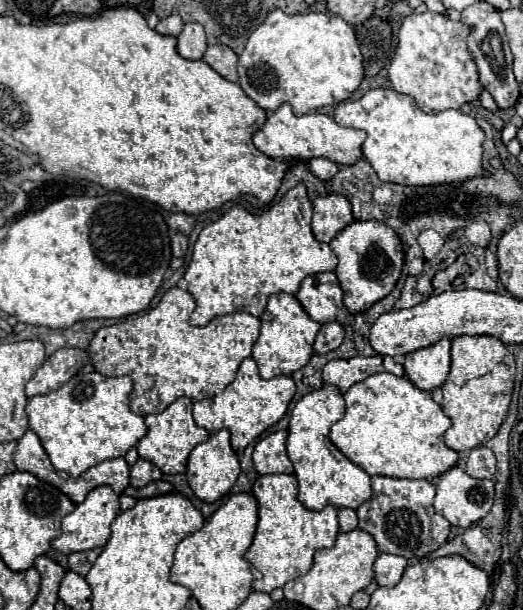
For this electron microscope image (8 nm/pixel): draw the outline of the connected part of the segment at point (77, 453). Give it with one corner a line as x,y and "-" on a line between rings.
100,373
74,375
60,389
32,397
26,405
28,427
40,437
52,465
70,477
80,477
100,461
124,457
148,431
144,417
130,411
130,377
104,377

